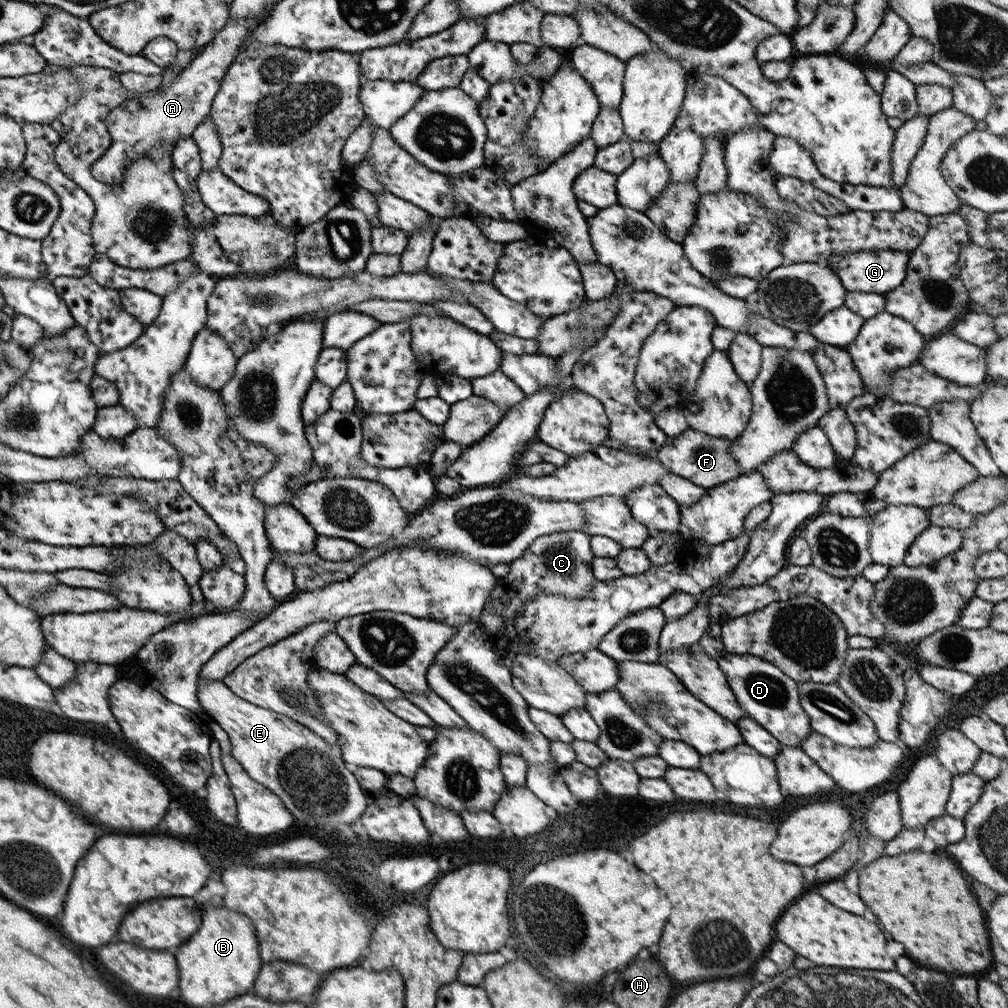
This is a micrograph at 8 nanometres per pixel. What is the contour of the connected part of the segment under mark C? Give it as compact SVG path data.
M581 530L561 531L538 536L522 552L522 555L508 563L509 571L503 578L496 578L493 591L488 599L488 607L495 610L495 616L505 624L514 621L523 614L525 600L531 600L539 592L559 594L571 600L585 598L595 577L591 574L590 560L595 557L590 553L589 535Z

